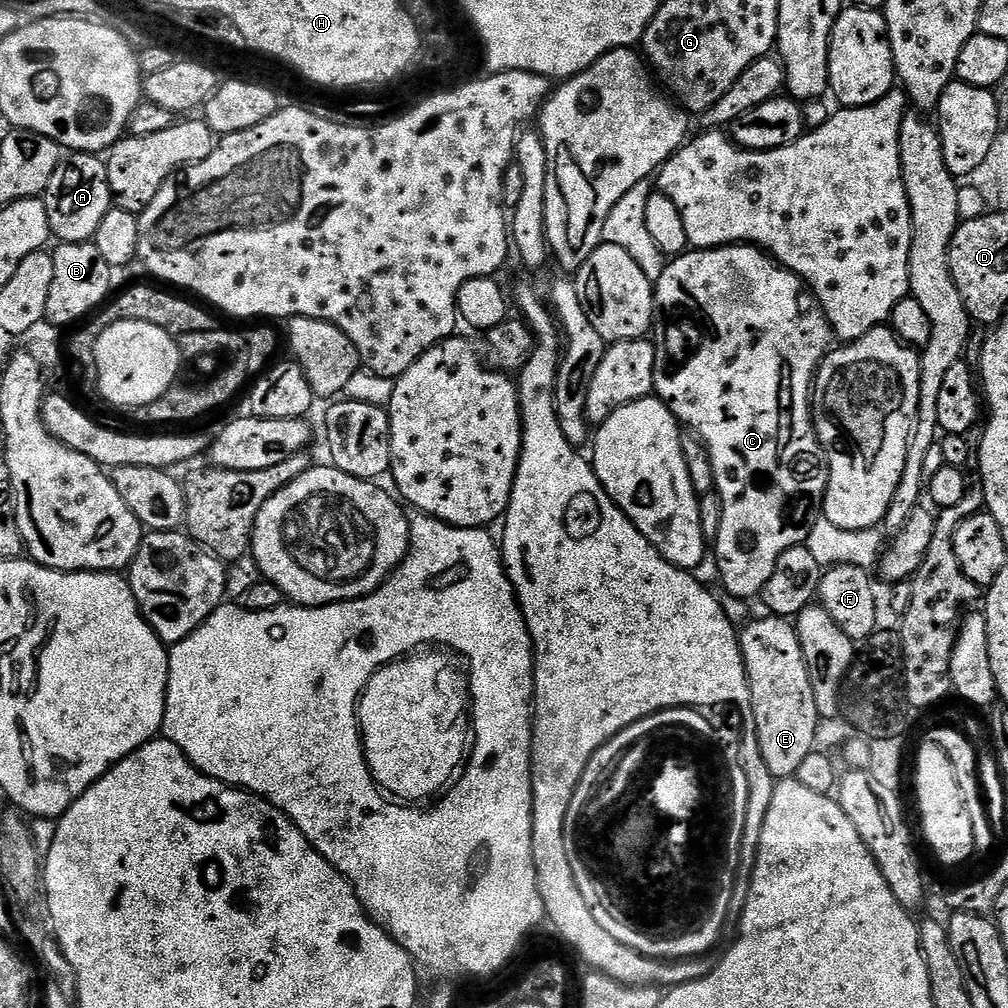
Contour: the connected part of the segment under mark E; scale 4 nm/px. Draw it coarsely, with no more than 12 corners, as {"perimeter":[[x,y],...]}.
{"perimeter":[[795,623],[743,625],[762,762],[795,777],[822,724]]}

